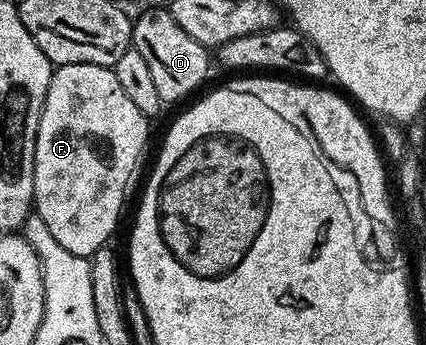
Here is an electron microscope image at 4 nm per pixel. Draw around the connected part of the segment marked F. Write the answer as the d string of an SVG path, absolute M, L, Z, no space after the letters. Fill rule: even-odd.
M62 64L53 71L34 146L32 199L35 215L46 222L46 230L50 230L59 244L70 250L70 254L90 258L115 234L120 224L120 211L124 208L124 191L148 144L148 124L149 117L144 116L134 102L130 102L112 68L93 64Z

